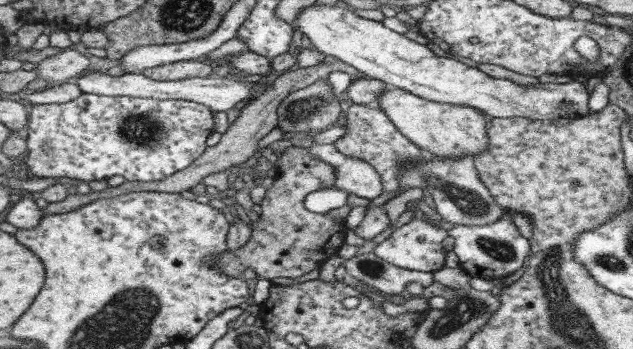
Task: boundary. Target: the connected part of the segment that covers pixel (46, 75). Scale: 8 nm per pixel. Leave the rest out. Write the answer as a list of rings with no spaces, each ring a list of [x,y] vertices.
[[[76,46],[59,52],[36,66],[38,77],[49,83],[49,86],[63,84],[80,77],[91,65],[91,57]]]

